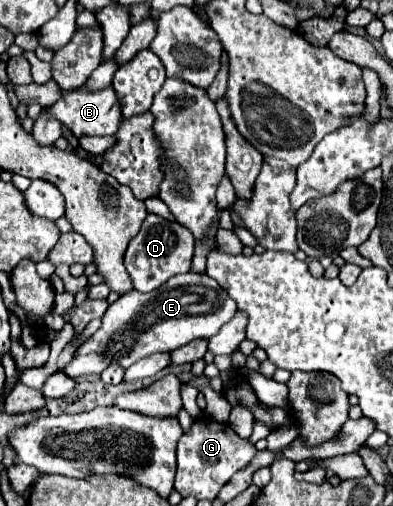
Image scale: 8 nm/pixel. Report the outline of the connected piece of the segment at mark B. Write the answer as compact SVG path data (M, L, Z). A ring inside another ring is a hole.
M85 87L67 91L53 107L49 107L51 115L55 115L73 135L115 135L121 123L121 105L113 91L113 87L105 87L99 91L89 91Z

